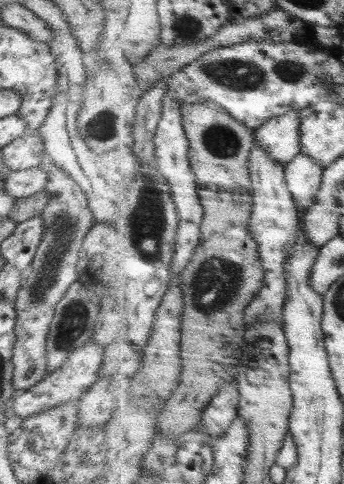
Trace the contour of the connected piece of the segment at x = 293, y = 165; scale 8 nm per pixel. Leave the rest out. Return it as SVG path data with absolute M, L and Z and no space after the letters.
M301 153L286 168L290 191L297 200L297 205L311 208L318 200L325 169L317 159Z

